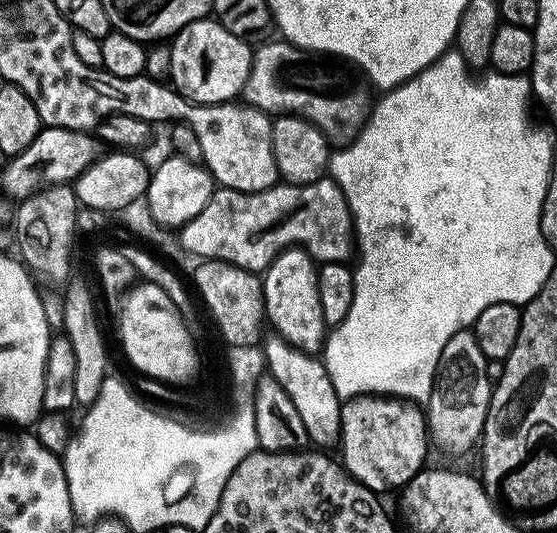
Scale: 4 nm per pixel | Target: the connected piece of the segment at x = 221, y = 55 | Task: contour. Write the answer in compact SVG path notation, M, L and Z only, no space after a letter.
M214 17L198 19L182 27L170 40L170 82L195 104L230 103L242 92L249 77L253 47L244 36L229 33Z

